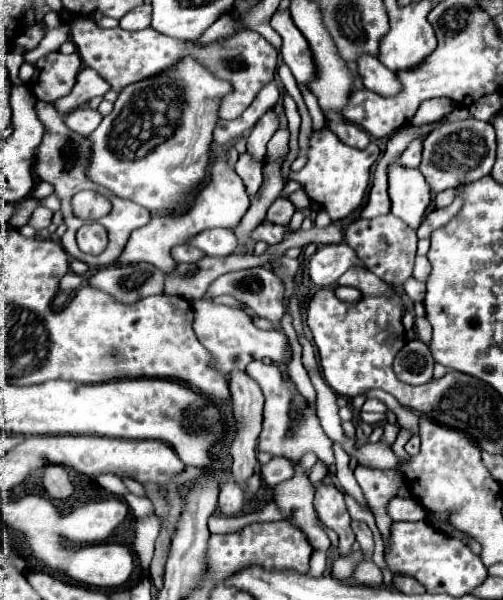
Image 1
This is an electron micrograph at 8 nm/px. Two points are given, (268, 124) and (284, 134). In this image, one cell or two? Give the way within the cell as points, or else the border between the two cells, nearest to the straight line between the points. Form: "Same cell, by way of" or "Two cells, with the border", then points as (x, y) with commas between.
Two cells, with the border (265, 162), (265, 156), (267, 154), (267, 144), (273, 137), (273, 135), (276, 133), (276, 131), (278, 131), (279, 128)

